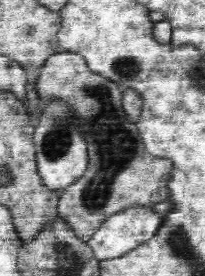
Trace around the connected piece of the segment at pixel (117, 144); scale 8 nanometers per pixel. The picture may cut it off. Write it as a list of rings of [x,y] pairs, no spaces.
[[[60,51],[44,62],[36,79],[36,92],[39,96],[36,107],[40,108],[40,112],[30,113],[33,124],[39,122],[42,107],[50,101],[50,97],[66,97],[66,102],[74,101],[78,121],[82,121],[82,129],[86,129],[89,165],[83,176],[60,191],[57,205],[57,215],[65,218],[78,238],[88,243],[107,217],[126,208],[152,207],[169,200],[168,183],[174,165],[170,160],[156,159],[147,153],[137,126],[129,122],[123,111],[122,88],[117,82],[91,70],[82,54]]]

